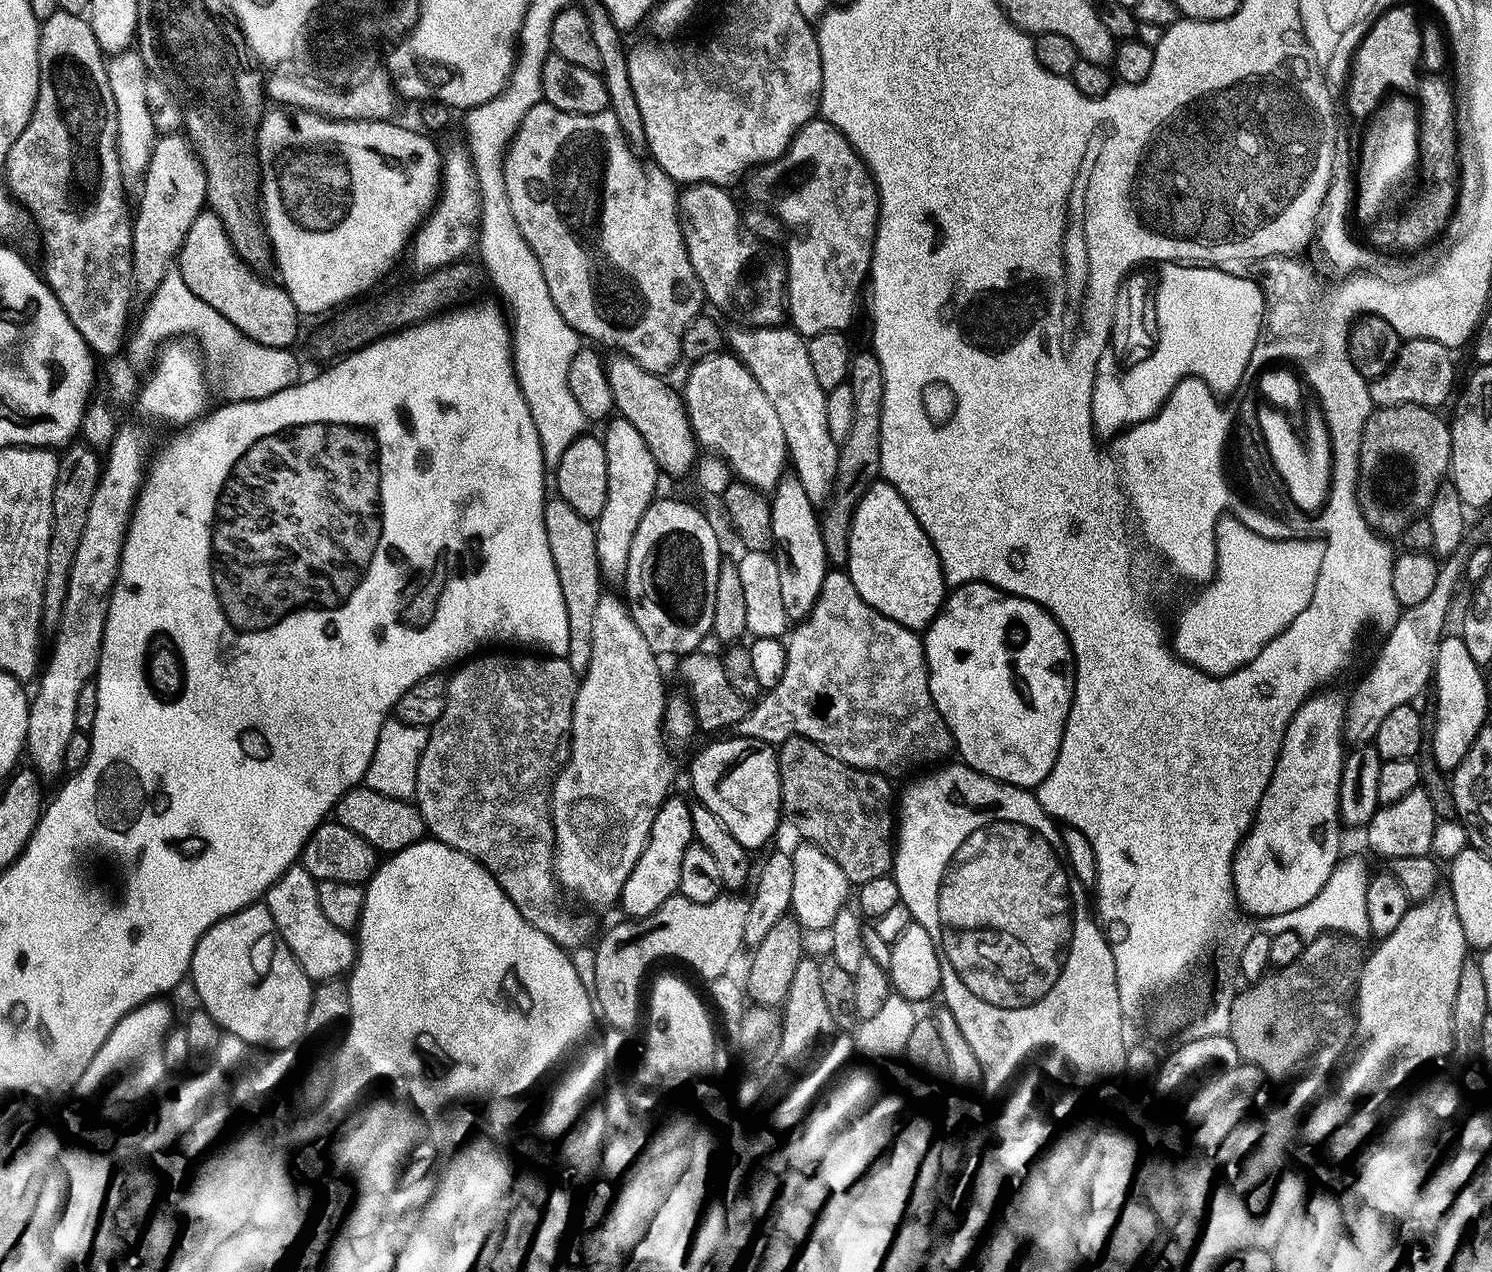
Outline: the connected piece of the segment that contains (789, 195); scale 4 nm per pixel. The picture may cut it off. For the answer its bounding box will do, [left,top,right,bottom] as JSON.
[747,118,880,338]

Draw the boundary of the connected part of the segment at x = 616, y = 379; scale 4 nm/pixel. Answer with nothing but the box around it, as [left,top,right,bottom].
[606,354,698,476]

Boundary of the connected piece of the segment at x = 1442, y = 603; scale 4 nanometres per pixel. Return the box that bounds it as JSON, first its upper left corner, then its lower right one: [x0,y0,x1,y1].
[1344,553,1469,745]

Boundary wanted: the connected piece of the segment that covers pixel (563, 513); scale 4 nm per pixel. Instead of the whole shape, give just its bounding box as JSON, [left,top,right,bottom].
[544,498,602,674]

